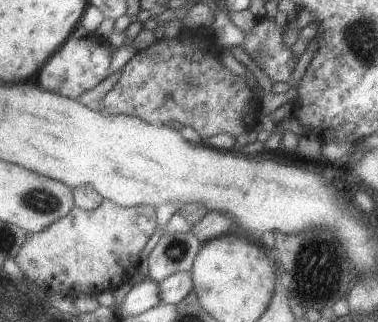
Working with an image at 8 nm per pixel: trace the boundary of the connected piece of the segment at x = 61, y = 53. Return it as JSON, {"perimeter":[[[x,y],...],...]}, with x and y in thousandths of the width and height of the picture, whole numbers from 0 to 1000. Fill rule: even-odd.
{"perimeter":[[[233,109],[217,121],[185,118],[143,165],[103,227],[103,264],[116,280],[198,311],[214,289],[249,273],[283,239],[296,149],[262,109]]]}

